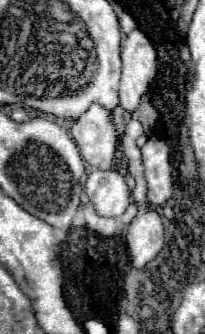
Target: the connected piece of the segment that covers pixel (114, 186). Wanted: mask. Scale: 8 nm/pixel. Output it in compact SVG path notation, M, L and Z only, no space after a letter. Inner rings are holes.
M93 170L85 192L101 216L121 216L129 206L129 188L121 170Z

